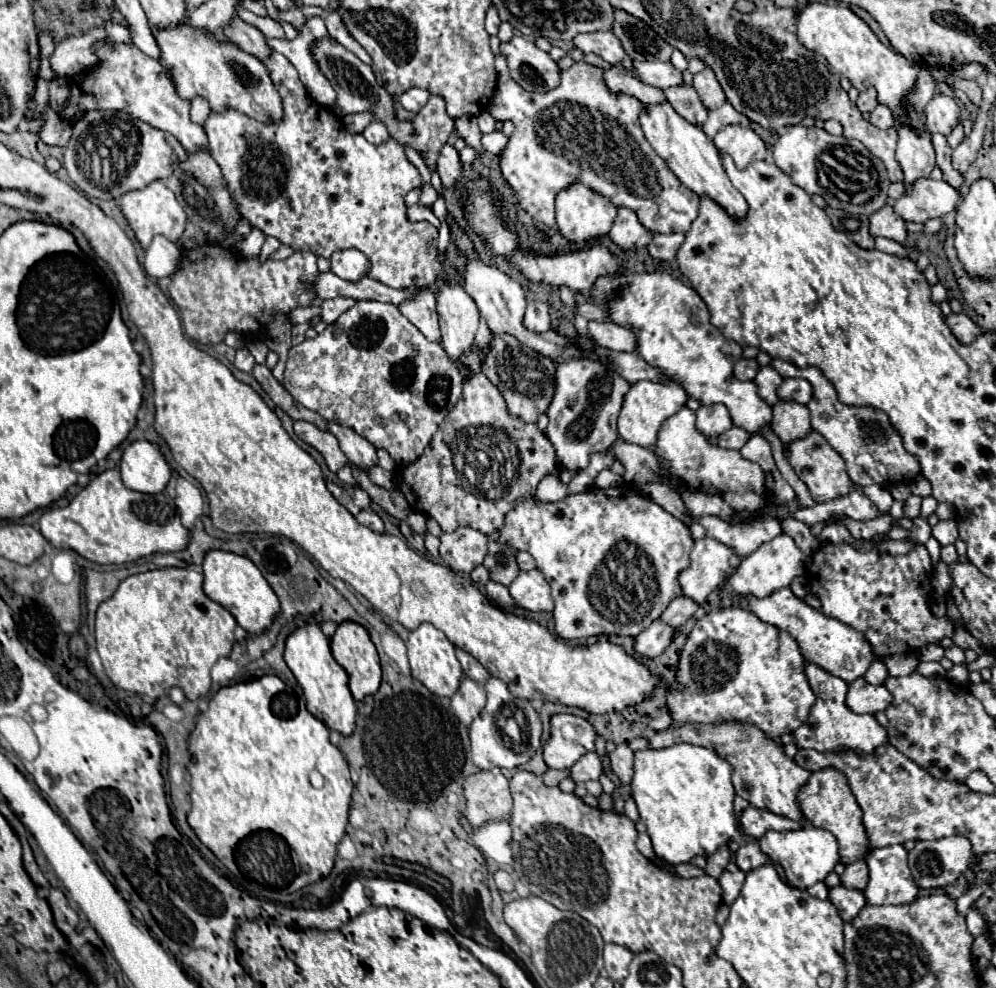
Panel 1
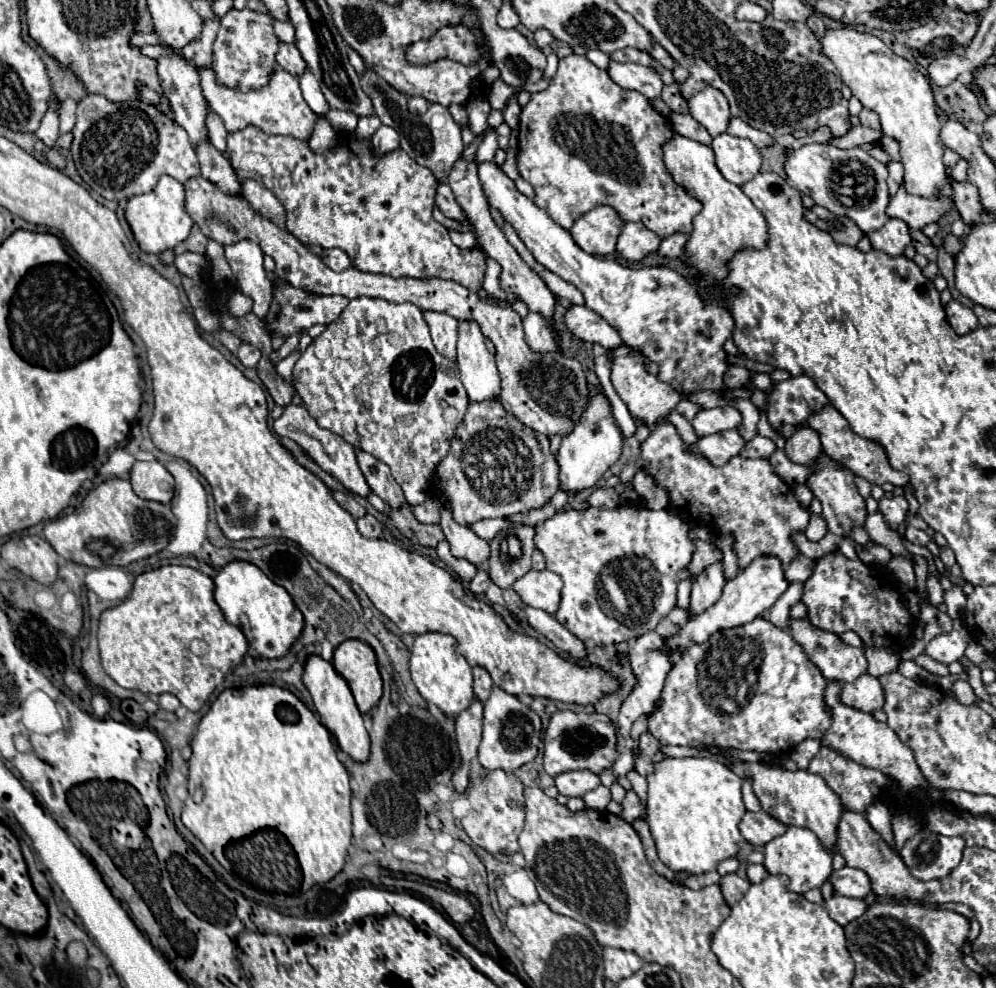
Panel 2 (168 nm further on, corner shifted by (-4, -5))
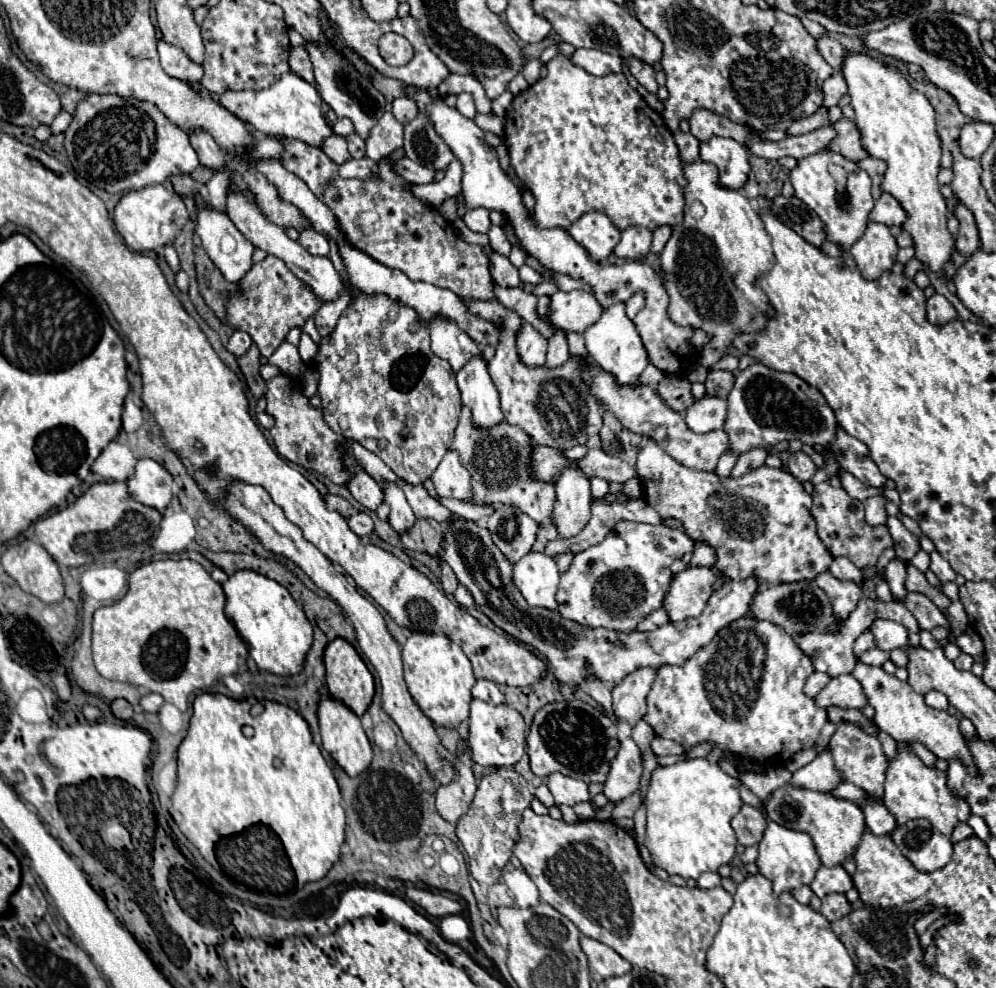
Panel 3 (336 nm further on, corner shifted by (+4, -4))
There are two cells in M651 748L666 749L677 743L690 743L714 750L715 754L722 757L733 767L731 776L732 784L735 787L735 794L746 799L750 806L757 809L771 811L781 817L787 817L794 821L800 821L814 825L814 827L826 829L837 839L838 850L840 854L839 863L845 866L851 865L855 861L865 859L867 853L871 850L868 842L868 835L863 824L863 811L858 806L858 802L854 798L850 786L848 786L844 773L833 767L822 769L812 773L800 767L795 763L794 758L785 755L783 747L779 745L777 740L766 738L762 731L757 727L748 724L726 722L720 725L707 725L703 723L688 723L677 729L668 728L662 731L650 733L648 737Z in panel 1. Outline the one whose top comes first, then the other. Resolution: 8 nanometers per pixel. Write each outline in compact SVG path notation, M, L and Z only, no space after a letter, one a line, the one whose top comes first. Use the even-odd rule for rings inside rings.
M736 722L720 725L688 723L677 729L668 728L650 733L648 738L653 749L666 749L673 744L690 743L714 750L715 754L733 767L731 781L735 787L735 794L746 799L750 806L807 823L798 794L808 783L812 772L796 764L794 758L785 755L777 740L766 738L757 727Z
M829 767L812 773L808 783L798 794L798 799L807 823L830 831L837 839L839 863L847 866L867 857L871 847L863 824L863 811L858 806L842 771Z

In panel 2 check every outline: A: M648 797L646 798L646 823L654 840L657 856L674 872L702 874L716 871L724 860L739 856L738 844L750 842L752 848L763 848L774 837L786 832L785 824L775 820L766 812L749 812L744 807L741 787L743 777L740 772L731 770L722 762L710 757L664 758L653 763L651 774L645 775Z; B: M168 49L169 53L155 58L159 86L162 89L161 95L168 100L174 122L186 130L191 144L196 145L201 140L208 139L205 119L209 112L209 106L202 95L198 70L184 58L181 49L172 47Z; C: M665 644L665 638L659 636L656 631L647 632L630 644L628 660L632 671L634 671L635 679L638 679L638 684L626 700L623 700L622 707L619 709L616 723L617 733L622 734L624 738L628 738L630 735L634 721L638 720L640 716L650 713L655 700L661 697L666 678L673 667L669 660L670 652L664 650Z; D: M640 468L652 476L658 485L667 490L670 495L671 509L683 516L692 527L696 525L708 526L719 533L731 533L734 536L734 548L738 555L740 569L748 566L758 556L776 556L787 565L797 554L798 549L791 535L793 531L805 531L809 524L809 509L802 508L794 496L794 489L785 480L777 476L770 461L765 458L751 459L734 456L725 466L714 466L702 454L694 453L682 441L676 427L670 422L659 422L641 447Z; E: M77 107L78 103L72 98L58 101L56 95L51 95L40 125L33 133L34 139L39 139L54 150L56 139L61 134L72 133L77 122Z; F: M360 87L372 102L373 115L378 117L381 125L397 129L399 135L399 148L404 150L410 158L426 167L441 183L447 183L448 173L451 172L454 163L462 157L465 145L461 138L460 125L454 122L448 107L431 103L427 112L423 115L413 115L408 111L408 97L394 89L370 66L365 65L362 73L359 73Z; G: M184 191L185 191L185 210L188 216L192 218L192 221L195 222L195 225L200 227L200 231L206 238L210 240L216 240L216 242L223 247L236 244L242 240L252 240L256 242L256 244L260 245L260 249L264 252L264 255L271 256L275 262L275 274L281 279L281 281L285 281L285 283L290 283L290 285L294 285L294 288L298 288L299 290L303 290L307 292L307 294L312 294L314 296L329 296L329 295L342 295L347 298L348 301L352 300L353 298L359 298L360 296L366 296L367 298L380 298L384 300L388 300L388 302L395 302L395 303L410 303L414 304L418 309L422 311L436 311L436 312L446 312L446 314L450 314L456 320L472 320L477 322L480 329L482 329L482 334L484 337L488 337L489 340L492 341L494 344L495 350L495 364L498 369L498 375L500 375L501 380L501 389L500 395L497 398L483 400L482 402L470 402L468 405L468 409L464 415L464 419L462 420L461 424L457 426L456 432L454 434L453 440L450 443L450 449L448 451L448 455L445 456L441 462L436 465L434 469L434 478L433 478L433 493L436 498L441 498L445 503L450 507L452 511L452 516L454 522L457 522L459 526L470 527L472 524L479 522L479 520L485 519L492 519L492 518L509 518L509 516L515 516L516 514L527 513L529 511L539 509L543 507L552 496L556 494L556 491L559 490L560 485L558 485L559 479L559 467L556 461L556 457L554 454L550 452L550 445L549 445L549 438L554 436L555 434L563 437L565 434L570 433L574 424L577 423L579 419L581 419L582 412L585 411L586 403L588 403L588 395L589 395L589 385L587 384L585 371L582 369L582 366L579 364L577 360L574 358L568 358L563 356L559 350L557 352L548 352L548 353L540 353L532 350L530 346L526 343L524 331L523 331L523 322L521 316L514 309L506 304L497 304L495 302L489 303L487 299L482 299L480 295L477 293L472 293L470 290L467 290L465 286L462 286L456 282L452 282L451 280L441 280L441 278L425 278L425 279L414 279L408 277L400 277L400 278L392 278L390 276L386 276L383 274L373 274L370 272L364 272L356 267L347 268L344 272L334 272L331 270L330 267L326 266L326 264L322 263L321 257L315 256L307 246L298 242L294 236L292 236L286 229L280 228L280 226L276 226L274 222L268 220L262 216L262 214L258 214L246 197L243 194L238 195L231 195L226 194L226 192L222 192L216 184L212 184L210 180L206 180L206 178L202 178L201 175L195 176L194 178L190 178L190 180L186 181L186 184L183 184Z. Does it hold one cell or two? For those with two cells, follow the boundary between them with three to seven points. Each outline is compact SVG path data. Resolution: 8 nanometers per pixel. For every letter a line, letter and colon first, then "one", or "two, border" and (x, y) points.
A: two, border (747, 811), (738, 822), (738, 829), (743, 841)
B: one
C: one
D: one
E: two, border (59, 101), (57, 109), (59, 119), (58, 130), (61, 133)
F: one
G: two, border (499, 397), (501, 405), (509, 413), (528, 427), (549, 437)

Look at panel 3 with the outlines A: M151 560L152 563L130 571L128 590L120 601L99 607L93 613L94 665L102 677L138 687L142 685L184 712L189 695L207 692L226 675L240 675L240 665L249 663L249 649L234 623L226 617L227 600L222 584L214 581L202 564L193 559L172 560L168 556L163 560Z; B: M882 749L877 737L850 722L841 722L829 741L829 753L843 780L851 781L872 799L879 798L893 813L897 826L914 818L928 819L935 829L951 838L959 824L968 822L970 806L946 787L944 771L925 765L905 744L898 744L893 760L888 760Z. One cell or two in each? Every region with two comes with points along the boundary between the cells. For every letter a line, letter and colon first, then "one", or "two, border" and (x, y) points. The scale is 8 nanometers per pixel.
A: one
B: two, border (889, 760), (884, 775), (882, 800)

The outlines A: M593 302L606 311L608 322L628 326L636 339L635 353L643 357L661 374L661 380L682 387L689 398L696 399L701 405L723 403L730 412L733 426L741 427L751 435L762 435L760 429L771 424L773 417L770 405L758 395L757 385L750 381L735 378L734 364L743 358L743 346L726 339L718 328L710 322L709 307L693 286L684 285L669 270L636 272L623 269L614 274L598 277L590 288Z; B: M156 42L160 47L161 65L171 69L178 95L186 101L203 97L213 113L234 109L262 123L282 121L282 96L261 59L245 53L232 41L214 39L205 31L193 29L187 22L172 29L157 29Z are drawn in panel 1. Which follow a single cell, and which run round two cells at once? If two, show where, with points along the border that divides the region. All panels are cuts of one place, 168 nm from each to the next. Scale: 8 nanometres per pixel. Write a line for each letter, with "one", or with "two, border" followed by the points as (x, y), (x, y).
A: one
B: one

